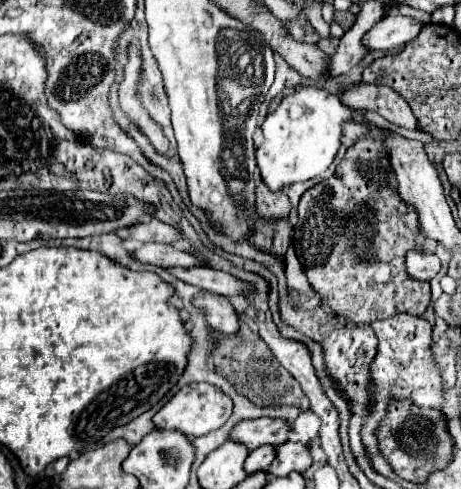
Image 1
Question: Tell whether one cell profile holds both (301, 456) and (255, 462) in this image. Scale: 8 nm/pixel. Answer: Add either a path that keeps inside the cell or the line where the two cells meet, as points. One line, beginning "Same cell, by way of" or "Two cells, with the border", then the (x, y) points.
Two cells, with the border (266, 471), (271, 466), (271, 463), (274, 463), (276, 457), (276, 448)

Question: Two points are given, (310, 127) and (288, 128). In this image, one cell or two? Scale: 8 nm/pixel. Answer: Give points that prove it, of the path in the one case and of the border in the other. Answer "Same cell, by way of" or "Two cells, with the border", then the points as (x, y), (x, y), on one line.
Same cell, by way of (299, 127)

